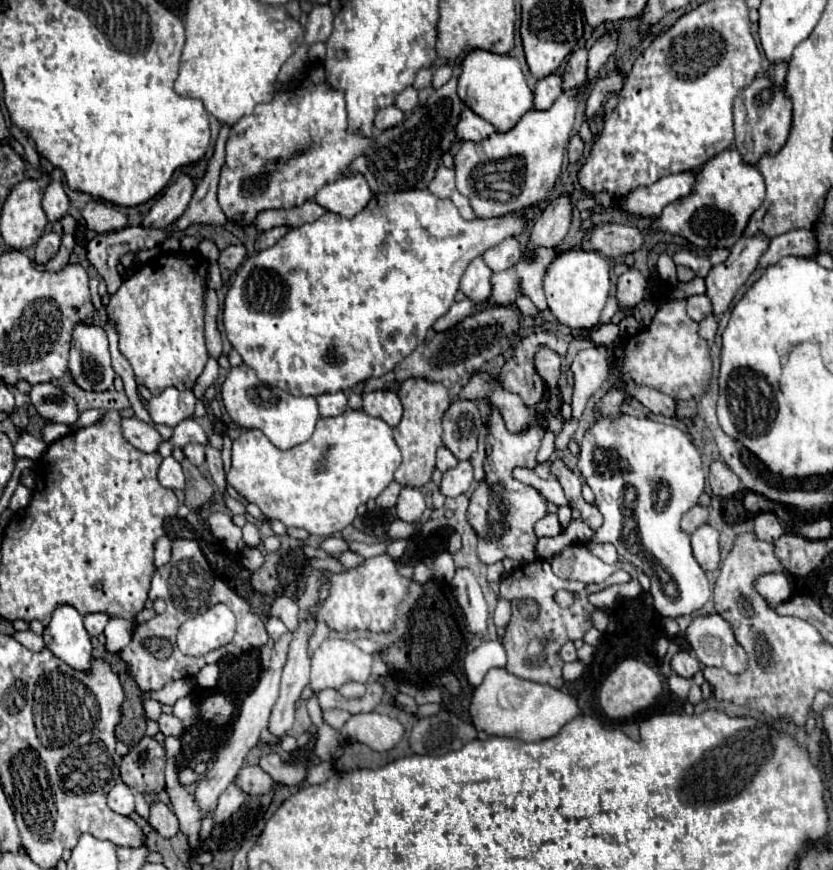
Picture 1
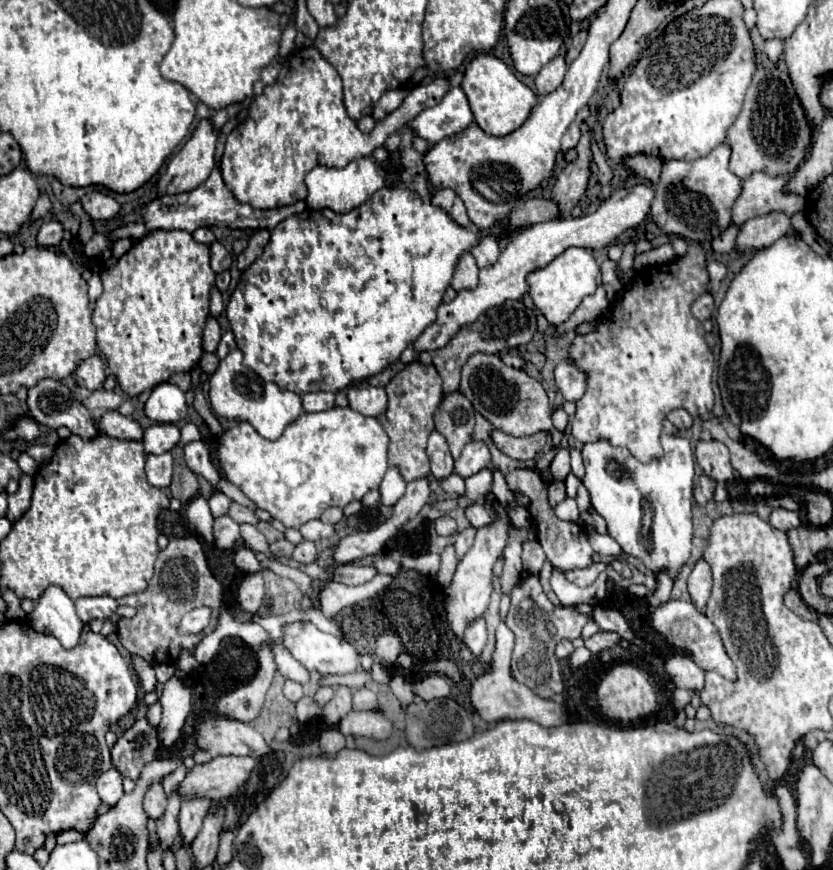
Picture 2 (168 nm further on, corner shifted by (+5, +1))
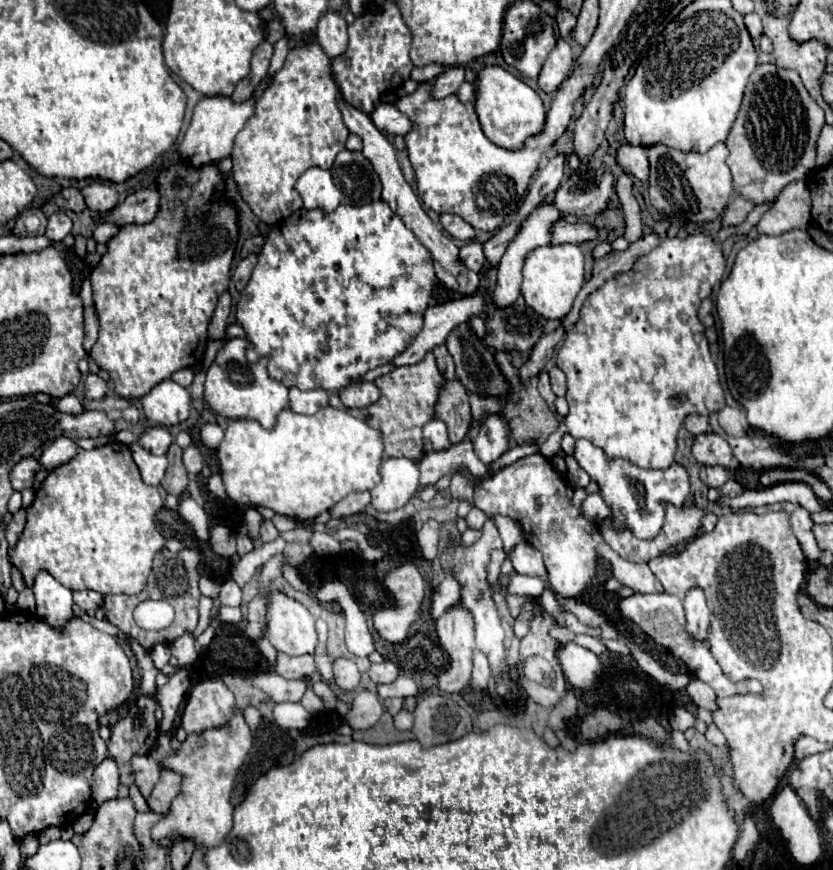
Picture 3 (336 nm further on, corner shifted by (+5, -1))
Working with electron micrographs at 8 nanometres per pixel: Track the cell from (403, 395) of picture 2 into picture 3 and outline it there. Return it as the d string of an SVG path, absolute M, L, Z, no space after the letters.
M428 352L418 364L394 368L390 374L380 376L374 384L380 388L380 400L372 406L350 410L350 414L382 432L386 446L384 458L408 458L412 462L420 462L424 458L422 428L434 418L434 404L438 400L440 386L444 384L444 378L436 368L434 354Z

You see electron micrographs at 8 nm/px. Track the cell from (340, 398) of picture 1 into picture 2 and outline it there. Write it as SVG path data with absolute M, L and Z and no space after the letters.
M310 392L310 394L300 394L300 398L302 398L304 412L322 412L334 406L332 392Z

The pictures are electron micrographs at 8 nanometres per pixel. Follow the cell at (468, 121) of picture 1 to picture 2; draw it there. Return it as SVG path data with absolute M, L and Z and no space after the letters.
M452 88L440 104L420 112L406 126L426 142L434 144L444 136L452 136L474 122L472 110L468 106L468 98L462 88Z

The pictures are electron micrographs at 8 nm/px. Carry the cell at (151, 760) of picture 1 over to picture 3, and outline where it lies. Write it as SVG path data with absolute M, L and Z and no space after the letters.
M140 696L128 710L128 716L112 728L108 754L116 760L120 768L120 784L134 784L134 770L130 766L130 758L136 754L148 754L152 742L156 742L158 738L158 722L154 718L154 710L156 700Z

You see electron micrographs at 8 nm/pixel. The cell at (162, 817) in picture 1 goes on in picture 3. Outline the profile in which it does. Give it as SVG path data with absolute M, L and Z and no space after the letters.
M146 754L146 756L134 756L132 768L136 774L136 786L140 788L142 796L148 798L148 794L152 794L152 786L156 786L160 778L160 766L150 754Z

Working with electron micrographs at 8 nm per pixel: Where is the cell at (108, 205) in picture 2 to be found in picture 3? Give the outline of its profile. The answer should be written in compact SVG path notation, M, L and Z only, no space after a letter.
M92 182L86 188L82 188L82 196L86 200L86 206L92 212L108 212L112 206L118 204L118 194L108 184Z

